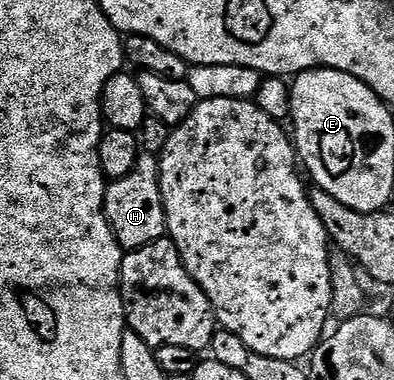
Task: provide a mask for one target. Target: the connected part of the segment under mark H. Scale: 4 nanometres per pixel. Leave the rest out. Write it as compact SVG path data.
M140 153L135 166L126 176L107 182L103 215L124 251L136 250L167 234L167 217L164 216L163 198L159 192L159 160L154 153Z

